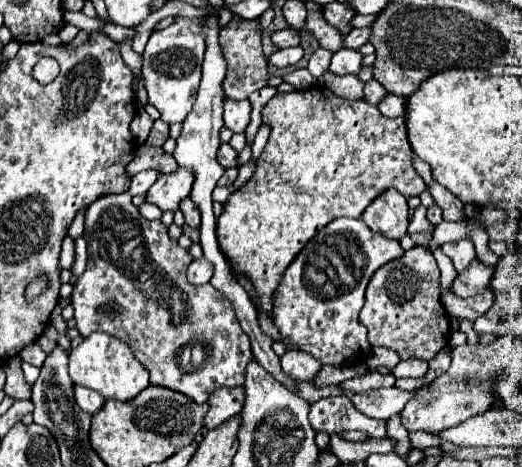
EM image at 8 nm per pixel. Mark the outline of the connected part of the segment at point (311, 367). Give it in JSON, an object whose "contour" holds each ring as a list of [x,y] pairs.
{"contour":[[[287,350],[281,356],[281,366],[287,374],[291,374],[297,380],[313,380],[313,376],[319,372],[321,362],[317,362],[311,354],[299,352],[299,350]]]}

